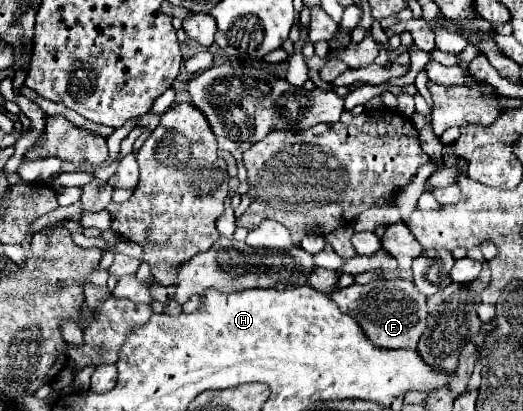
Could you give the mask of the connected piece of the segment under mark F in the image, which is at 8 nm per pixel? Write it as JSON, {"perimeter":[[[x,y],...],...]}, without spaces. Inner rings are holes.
{"perimeter":[[[372,280],[370,284],[352,284],[342,290],[328,294],[332,302],[344,312],[358,320],[358,326],[366,338],[378,348],[416,348],[426,328],[426,298],[408,280]]]}

